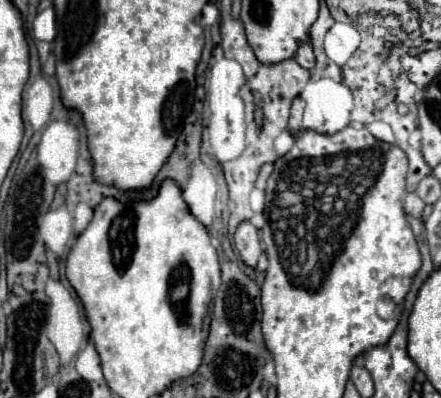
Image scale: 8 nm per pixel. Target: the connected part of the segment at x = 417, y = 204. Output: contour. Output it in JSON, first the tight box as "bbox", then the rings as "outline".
{"bbox":[405,192,425,218],"outline":[[[415,192],[407,194],[407,198],[405,198],[405,212],[407,212],[409,216],[413,216],[413,218],[421,218],[423,208],[425,208],[425,202],[423,202]]]}

